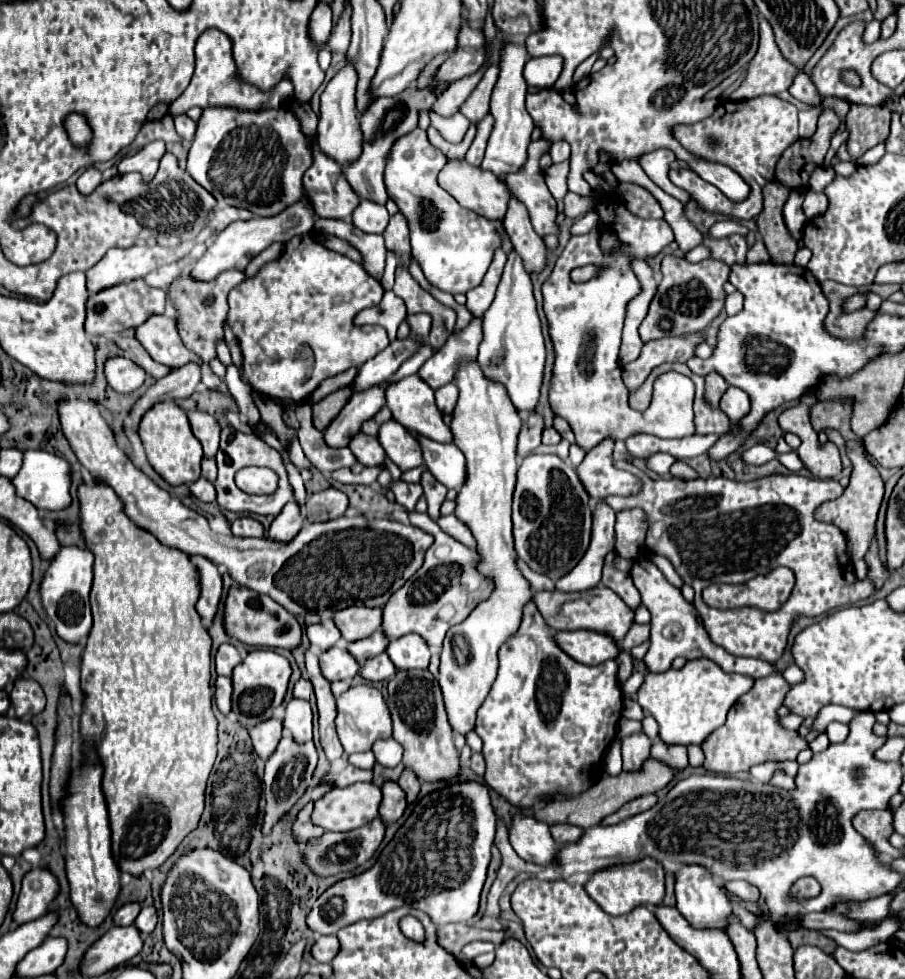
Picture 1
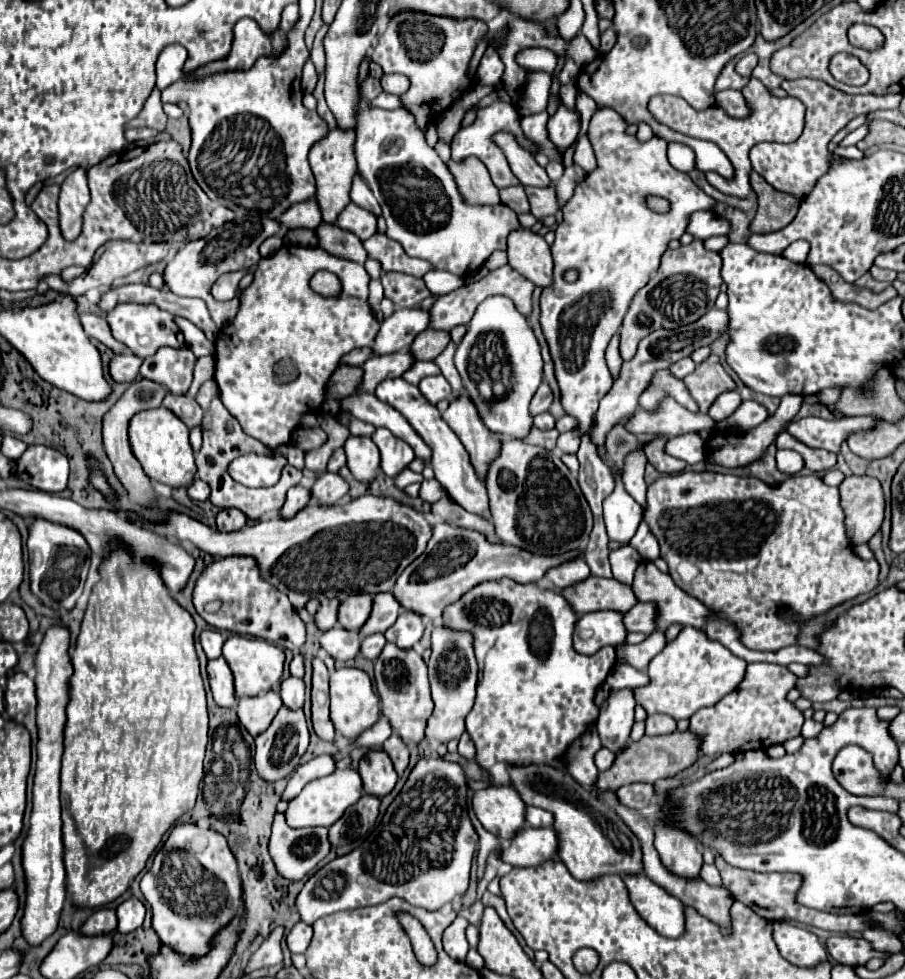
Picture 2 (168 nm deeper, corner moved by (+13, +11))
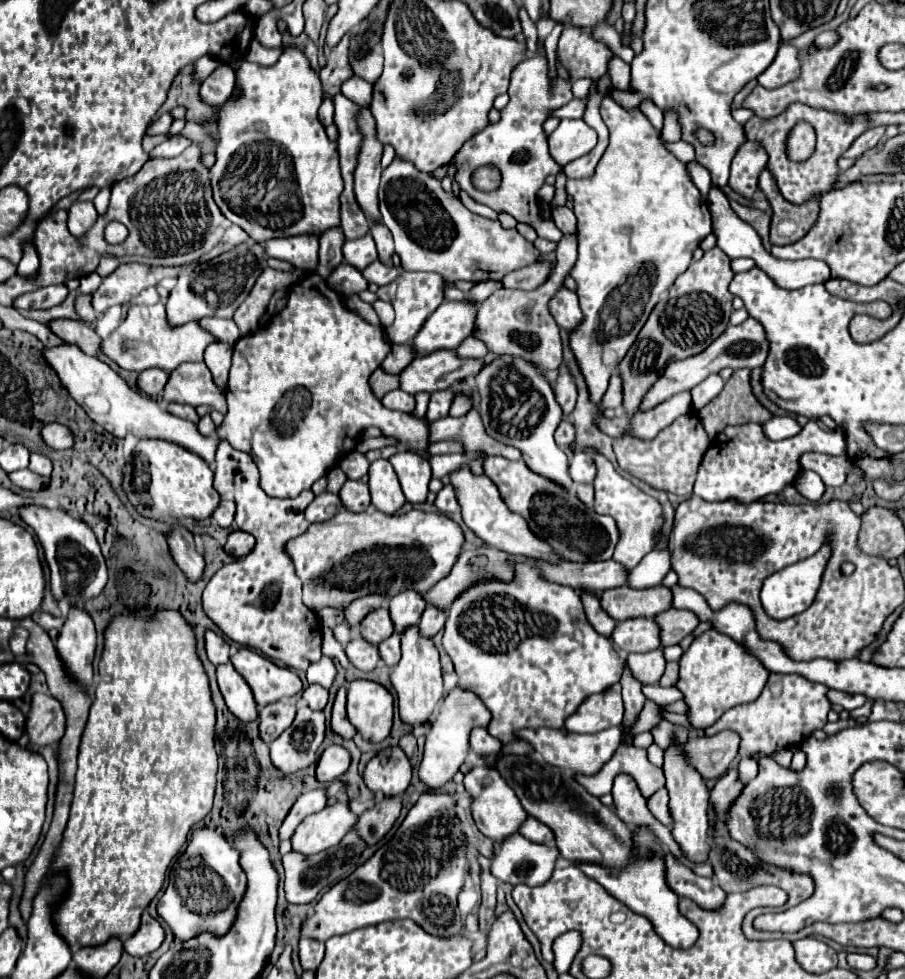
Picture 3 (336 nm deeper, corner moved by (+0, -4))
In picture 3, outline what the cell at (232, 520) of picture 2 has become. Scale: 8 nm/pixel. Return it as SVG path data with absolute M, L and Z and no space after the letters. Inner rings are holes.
M233 530L227 538L227 544L225 544L225 552L235 556L235 558L241 558L245 556L247 552L251 552L251 548L255 546L255 538L243 530Z

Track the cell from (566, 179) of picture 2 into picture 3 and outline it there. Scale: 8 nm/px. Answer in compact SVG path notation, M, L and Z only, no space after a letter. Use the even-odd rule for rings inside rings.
M565 234L557 244L559 260L557 260L557 268L551 274L551 278L545 284L541 284L529 292L499 288L495 294L491 294L485 302L479 304L477 316L475 316L475 330L471 336L485 342L489 352L523 356L523 358L539 364L539 368L543 372L551 370L551 368L559 368L561 336L559 336L559 326L555 324L555 320L549 314L547 302L551 300L551 296L555 294L559 284L563 284L565 276L569 274L569 268L575 264L575 256L577 256L577 236Z

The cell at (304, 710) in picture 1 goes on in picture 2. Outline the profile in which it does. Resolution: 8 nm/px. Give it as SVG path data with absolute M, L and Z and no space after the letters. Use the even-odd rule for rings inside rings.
M298 677L284 679L280 689L280 697L284 705L290 709L300 709L304 705L304 689L306 689L304 679L298 679Z

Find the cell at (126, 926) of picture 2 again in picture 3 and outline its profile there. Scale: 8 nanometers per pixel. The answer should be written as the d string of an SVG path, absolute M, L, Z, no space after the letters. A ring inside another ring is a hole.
M143 912L139 930L133 936L129 936L123 946L131 956L141 958L141 956L147 956L153 950L157 950L161 946L163 938L165 938L165 932L163 932L161 924L153 916L149 916L147 912Z

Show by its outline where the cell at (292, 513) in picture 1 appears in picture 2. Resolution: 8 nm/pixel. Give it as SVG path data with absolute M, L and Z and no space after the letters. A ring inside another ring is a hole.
M296 485L294 489L288 491L286 503L284 503L280 515L282 515L284 519L290 519L290 517L294 517L300 509L304 509L304 507L308 505L308 501L310 501L310 489L306 489L306 487L302 487L302 485Z

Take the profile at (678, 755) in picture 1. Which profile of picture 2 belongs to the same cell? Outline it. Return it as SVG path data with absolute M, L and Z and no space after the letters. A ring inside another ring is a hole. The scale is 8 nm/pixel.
M654 713L646 717L646 735L666 735L676 731L676 721L664 713Z

